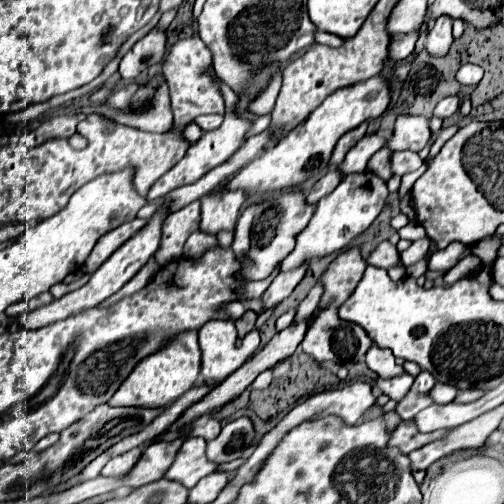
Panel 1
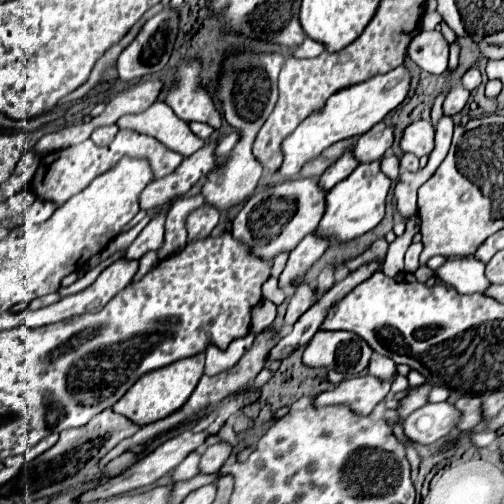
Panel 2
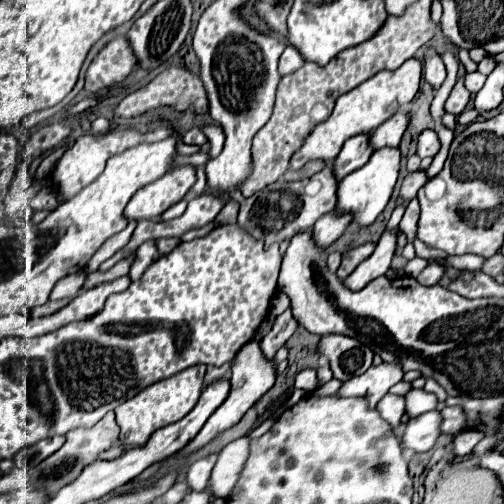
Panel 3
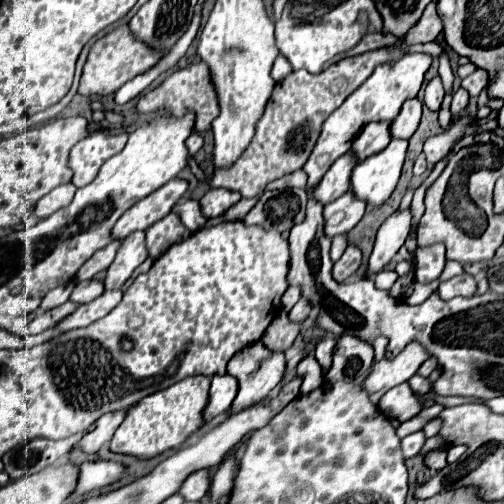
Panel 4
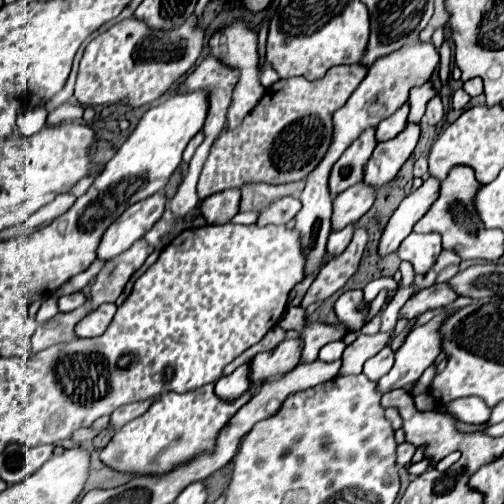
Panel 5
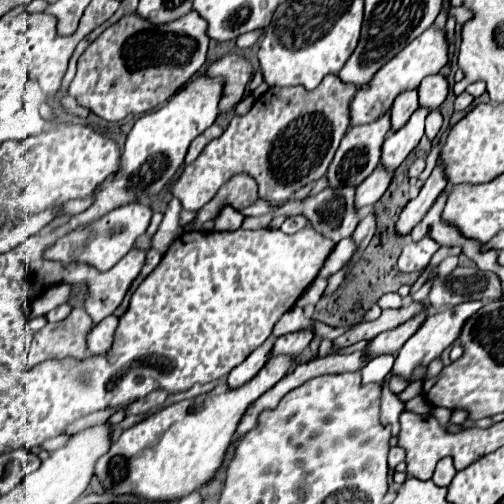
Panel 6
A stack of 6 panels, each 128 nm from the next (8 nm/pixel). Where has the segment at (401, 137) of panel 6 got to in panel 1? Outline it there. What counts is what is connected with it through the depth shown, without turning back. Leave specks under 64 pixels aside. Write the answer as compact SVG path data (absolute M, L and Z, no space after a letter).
M362 172L360 176L344 176L342 182L336 186L336 190L324 196L316 204L316 212L310 224L296 236L296 246L280 264L280 272L294 270L310 262L312 258L324 258L328 254L334 254L346 248L356 234L364 232L376 220L376 216L382 212L386 196L388 196L386 182L372 172Z

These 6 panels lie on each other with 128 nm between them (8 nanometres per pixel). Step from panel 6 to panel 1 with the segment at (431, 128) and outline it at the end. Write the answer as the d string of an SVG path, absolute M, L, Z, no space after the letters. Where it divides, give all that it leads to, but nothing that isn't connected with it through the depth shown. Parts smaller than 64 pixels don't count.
M440 16L434 24L434 28L428 34L426 40L426 48L430 54L438 54L442 56L444 52L448 52L450 44L452 44L452 16Z

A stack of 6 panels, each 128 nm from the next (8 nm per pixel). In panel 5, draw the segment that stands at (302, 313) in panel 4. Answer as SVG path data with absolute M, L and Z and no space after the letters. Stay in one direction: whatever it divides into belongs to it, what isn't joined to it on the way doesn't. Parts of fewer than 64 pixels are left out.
M356 228L354 230L354 238L352 242L348 244L348 248L332 258L322 270L320 274L316 276L316 280L312 282L310 290L306 292L304 300L302 300L302 308L308 308L310 304L316 304L320 300L326 300L328 296L332 296L336 290L340 290L348 278L358 270L358 264L360 264L360 258L362 258L362 252L366 248L366 242L368 242L368 234L362 230L362 228Z

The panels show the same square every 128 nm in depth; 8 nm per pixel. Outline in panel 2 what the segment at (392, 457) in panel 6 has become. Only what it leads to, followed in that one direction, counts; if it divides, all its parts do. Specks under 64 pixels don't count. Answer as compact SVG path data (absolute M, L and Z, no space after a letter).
M450 402L426 404L404 420L404 434L420 444L432 444L448 436L460 422L462 412Z

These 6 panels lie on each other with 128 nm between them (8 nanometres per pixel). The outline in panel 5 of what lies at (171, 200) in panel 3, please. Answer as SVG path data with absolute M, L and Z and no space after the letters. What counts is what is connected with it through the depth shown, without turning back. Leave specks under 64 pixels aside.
M158 192L126 208L126 212L104 232L98 248L98 258L110 260L128 250L136 240L144 236L144 232L148 232L148 228L158 222L158 218L164 214L166 202L166 194Z

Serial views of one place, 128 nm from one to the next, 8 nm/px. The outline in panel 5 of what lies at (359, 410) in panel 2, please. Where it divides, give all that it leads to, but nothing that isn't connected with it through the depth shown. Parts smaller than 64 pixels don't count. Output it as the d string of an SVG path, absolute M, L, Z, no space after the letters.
M444 316L432 318L428 324L414 328L404 344L398 348L394 356L392 370L378 380L378 392L384 394L394 388L408 388L414 384L420 374L434 364L436 356L440 354L440 320Z

